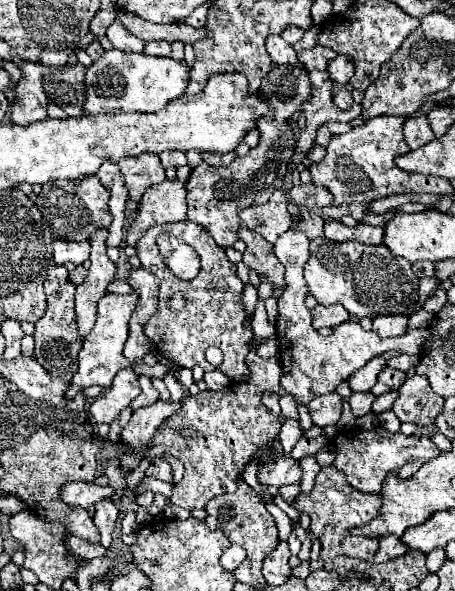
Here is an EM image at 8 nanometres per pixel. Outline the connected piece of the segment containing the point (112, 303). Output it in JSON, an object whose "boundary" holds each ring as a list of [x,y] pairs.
{"boundary":[[[132,290],[130,294],[106,294],[100,302],[98,302],[98,318],[96,318],[96,324],[92,328],[92,332],[84,338],[84,344],[82,344],[82,350],[80,350],[80,356],[78,356],[78,372],[74,374],[72,382],[70,382],[70,388],[66,392],[66,398],[72,400],[80,390],[84,390],[86,386],[102,386],[102,388],[108,388],[116,376],[118,370],[122,368],[128,368],[132,366],[132,370],[136,370],[138,374],[145,374],[148,377],[156,377],[163,379],[165,374],[169,370],[157,363],[156,365],[149,367],[146,364],[134,364],[134,362],[128,362],[122,354],[124,350],[124,342],[128,338],[128,318],[134,310],[138,302],[138,292]]]}

